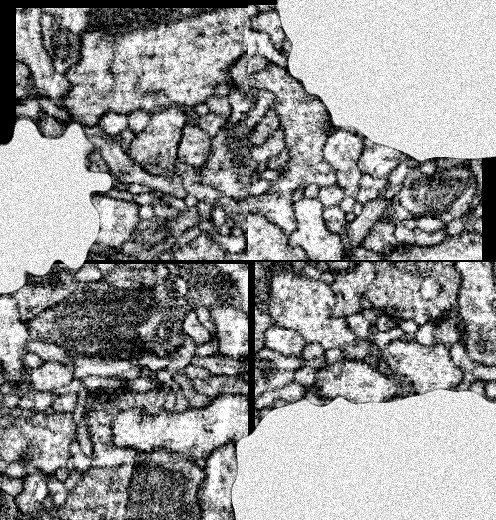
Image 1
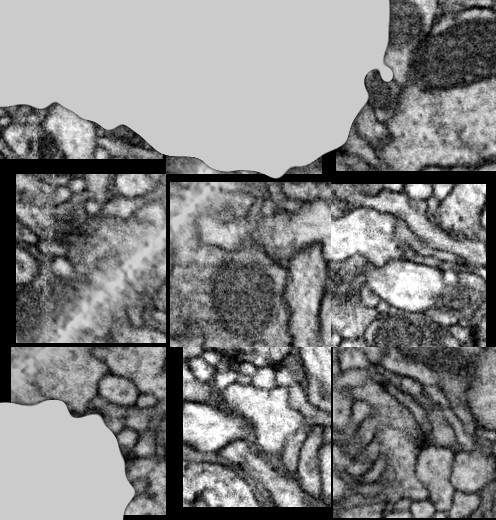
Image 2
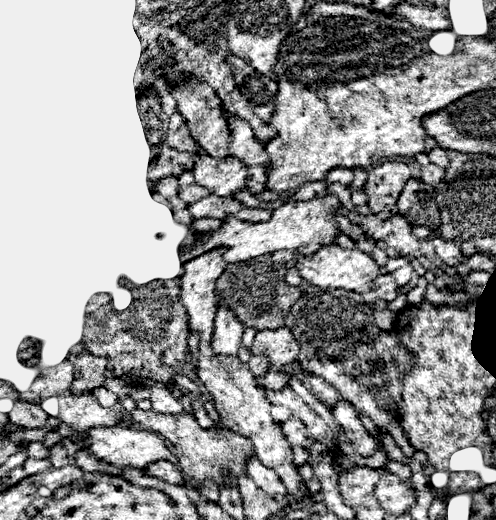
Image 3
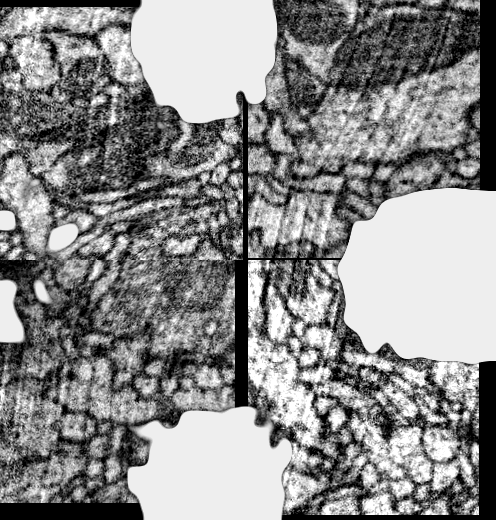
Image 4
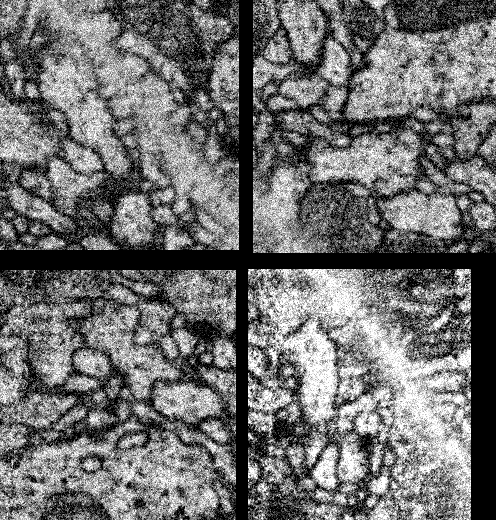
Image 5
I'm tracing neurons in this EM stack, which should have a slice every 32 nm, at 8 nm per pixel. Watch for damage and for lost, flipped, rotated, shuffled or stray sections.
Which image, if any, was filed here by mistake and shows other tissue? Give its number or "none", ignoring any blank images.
none

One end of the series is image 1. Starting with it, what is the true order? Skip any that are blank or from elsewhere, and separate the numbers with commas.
1, 2, 4, 3, 5

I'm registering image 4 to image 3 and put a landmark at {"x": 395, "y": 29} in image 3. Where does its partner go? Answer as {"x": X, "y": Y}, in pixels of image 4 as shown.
{"x": 443, "y": 22}

